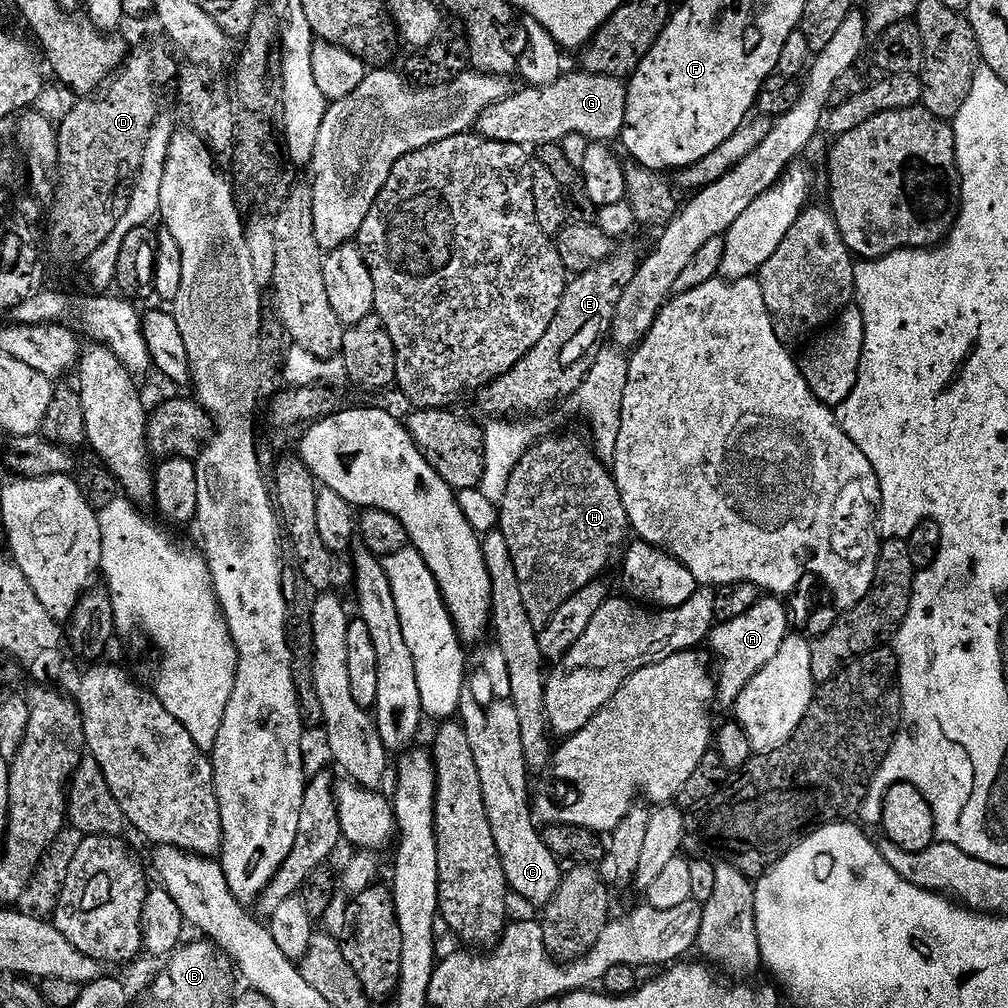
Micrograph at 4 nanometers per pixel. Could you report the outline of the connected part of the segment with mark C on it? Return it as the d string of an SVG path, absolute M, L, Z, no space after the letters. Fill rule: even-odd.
M518 802L510 816L502 814L502 820L498 818L498 824L494 820L488 821L509 889L515 895L517 893L520 897L539 904L539 907L546 907L559 888L563 871L558 866L559 859L544 844L539 827L536 828L533 823L536 823L536 820L531 803Z

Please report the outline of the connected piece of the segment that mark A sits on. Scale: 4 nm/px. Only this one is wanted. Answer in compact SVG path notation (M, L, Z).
M764 596L738 618L717 623L710 632L712 648L721 656L720 676L715 677L719 703L735 705L742 690L778 654L778 650L789 639L788 628L792 623L788 618L787 605L774 596Z

